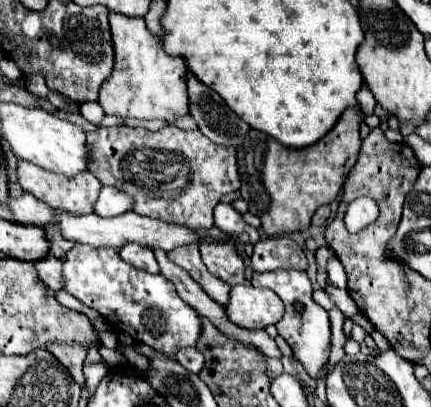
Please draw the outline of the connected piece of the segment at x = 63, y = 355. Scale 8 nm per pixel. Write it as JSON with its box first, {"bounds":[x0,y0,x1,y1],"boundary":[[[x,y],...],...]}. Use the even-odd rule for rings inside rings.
{"bounds":[48,342,88,386],"boundary":[[[50,342],[48,350],[68,368],[68,372],[72,374],[72,378],[82,386],[86,382],[84,374],[82,374],[82,362],[88,354],[88,350],[80,344],[60,344],[60,342]]]}

